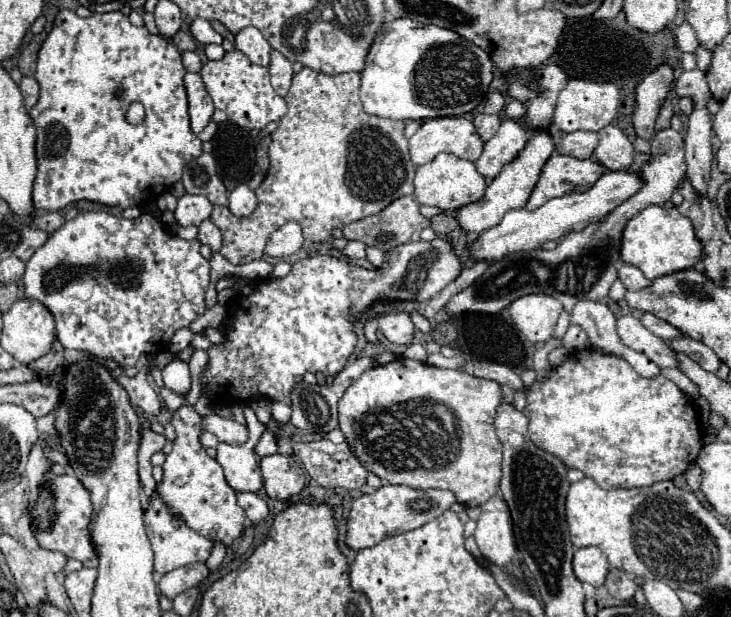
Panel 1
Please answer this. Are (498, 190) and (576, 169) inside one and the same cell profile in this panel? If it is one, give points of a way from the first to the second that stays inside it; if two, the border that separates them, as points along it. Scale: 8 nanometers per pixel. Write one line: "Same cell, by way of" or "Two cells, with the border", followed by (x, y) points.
Two cells, with the border (526, 207), (540, 179), (544, 164), (556, 152)

